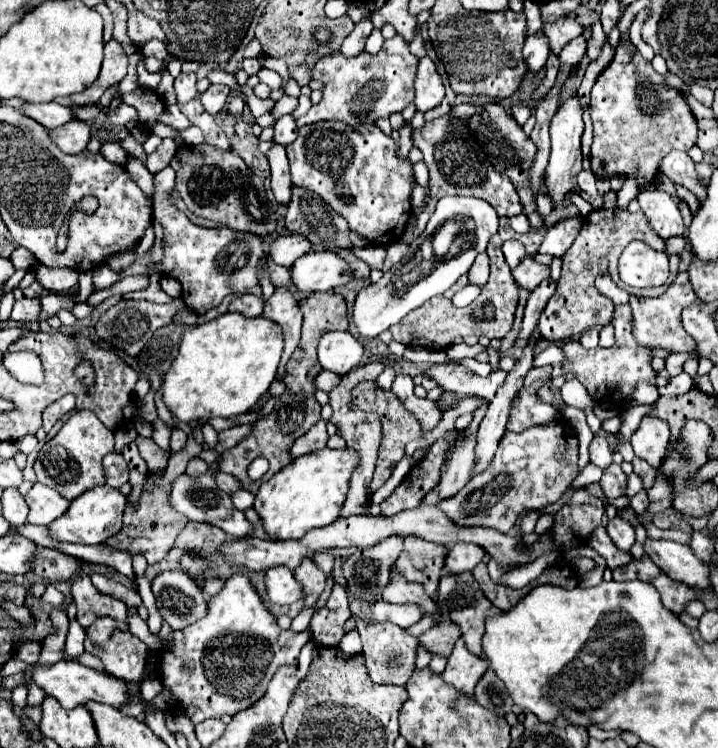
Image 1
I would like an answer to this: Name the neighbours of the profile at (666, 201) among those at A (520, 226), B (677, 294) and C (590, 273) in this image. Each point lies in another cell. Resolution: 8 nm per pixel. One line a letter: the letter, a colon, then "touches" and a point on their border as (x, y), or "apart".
A: apart
B: apart
C: touches (650, 225)

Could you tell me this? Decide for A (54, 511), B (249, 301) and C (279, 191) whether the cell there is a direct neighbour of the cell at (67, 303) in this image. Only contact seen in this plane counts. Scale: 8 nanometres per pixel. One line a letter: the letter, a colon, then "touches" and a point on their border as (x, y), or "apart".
A: apart
B: apart
C: apart

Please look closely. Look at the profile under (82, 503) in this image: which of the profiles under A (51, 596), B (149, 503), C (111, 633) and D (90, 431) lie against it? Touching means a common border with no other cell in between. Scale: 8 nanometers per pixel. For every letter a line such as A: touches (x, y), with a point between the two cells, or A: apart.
A: apart
B: touches (121, 526)
C: apart
D: touches (87, 490)

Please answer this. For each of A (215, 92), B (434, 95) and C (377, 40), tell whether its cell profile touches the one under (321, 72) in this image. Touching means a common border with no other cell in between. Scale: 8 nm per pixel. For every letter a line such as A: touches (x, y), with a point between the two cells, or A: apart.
A: apart
B: touches (413, 81)
C: touches (377, 52)

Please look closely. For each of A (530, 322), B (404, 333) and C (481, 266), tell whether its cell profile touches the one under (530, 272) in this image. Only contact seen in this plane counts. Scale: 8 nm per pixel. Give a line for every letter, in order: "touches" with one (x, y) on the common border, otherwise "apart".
A: touches (539, 284)
B: touches (514, 279)
C: apart

